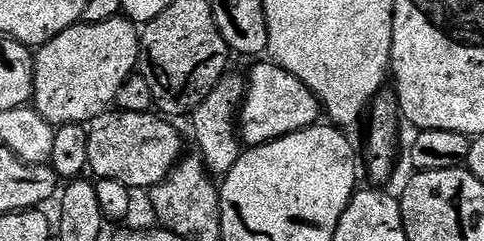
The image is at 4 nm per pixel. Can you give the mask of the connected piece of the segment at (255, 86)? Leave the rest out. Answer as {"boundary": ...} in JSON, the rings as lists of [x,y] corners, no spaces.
{"boundary":[[[274,61],[266,62],[257,64],[247,79],[247,97],[241,108],[241,139],[248,148],[314,127],[321,119],[319,98],[300,79],[293,77],[293,73]]]}

